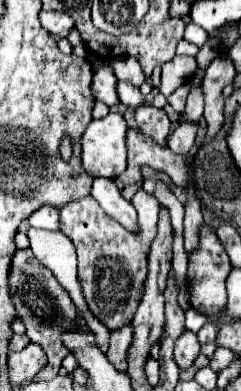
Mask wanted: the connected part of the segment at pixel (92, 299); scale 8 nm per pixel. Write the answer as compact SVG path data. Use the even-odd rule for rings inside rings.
M139 189L131 202L139 215L139 227L141 227L139 235L127 231L121 223L109 217L91 195L83 197L81 201L65 205L59 213L59 231L73 241L77 251L77 259L79 259L77 277L81 281L83 299L89 311L109 331L129 325L135 315L139 307L139 299L143 295L143 283L147 279L149 247L157 235L153 233L153 227L157 231L159 201L153 195ZM103 275L109 275L109 281L99 281L103 279Z

